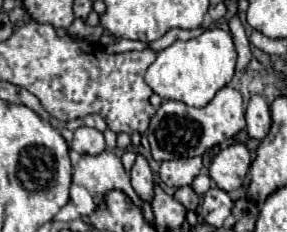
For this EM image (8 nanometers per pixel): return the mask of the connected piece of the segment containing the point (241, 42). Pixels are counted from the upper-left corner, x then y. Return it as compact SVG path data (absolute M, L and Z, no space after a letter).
M233 16L229 20L229 32L233 36L233 42L235 42L235 50L239 54L237 58L237 70L245 70L245 66L249 64L251 60L251 48L249 48L249 40L247 40L247 34L245 34L245 28L243 24L239 22L239 16Z

